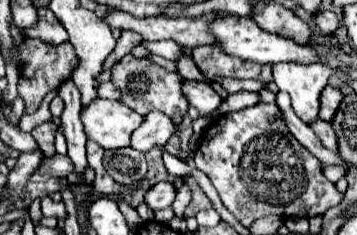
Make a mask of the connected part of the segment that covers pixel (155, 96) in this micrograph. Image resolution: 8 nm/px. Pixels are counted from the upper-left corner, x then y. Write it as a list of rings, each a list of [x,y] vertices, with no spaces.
[[[125,55],[111,69],[111,83],[121,91],[121,103],[137,111],[139,115],[147,115],[149,111],[161,111],[169,115],[173,125],[179,125],[187,113],[187,99],[181,93],[181,77],[177,73],[167,73],[163,67],[155,65],[149,59],[137,59],[135,55]]]

